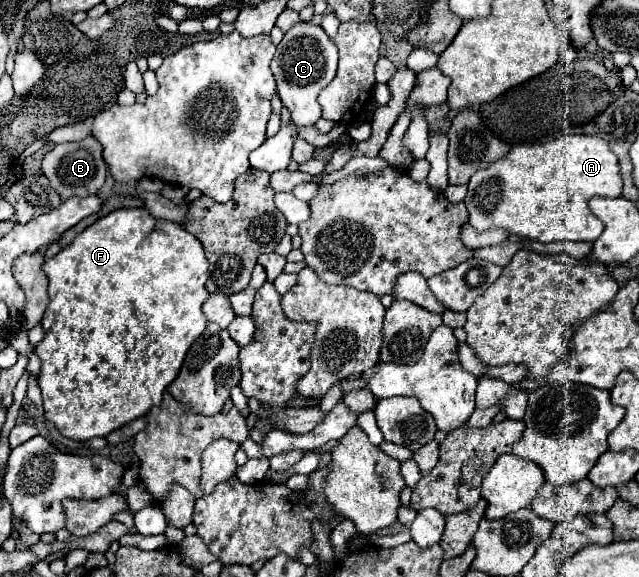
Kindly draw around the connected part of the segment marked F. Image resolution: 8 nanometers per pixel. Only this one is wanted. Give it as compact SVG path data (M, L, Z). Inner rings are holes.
M121 208L121 210L113 210L111 214L99 218L95 224L91 224L87 230L83 230L69 246L65 246L59 254L49 258L43 264L43 268L49 278L49 306L41 320L45 338L43 338L43 342L39 342L35 346L35 352L39 354L39 358L43 362L41 376L39 376L39 388L43 394L45 418L51 420L63 436L67 436L71 440L89 440L95 436L107 436L109 432L125 426L127 422L145 416L153 406L159 406L163 390L171 384L171 380L175 380L187 350L191 348L191 344L201 336L201 332L207 326L207 318L205 318L201 306L209 296L209 292L205 290L209 264L207 264L207 258L205 258L205 252L203 252L203 246L199 244L199 240L195 240L195 236L187 234L183 230L183 226L179 226L179 224L153 218L147 208Z

